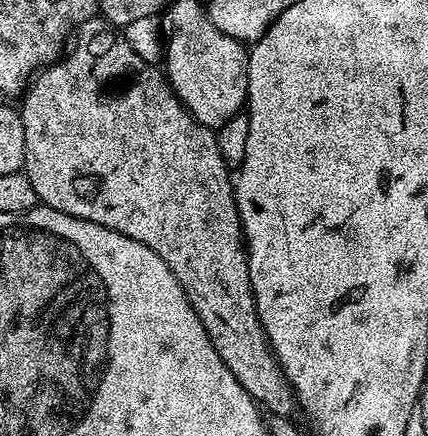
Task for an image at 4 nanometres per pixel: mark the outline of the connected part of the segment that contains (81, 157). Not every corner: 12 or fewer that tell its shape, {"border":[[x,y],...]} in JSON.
{"border":[[75,42],[21,96],[39,200],[155,251],[269,414],[294,388],[232,171],[165,74],[104,107]]}

